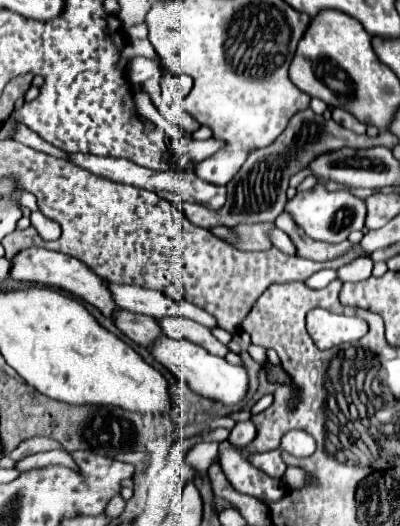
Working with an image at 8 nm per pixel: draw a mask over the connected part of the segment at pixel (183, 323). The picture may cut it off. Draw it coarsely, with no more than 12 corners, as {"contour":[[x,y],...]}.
{"contour":[[188,318],[158,320],[164,334],[190,340],[214,356],[226,356],[210,328]]}

